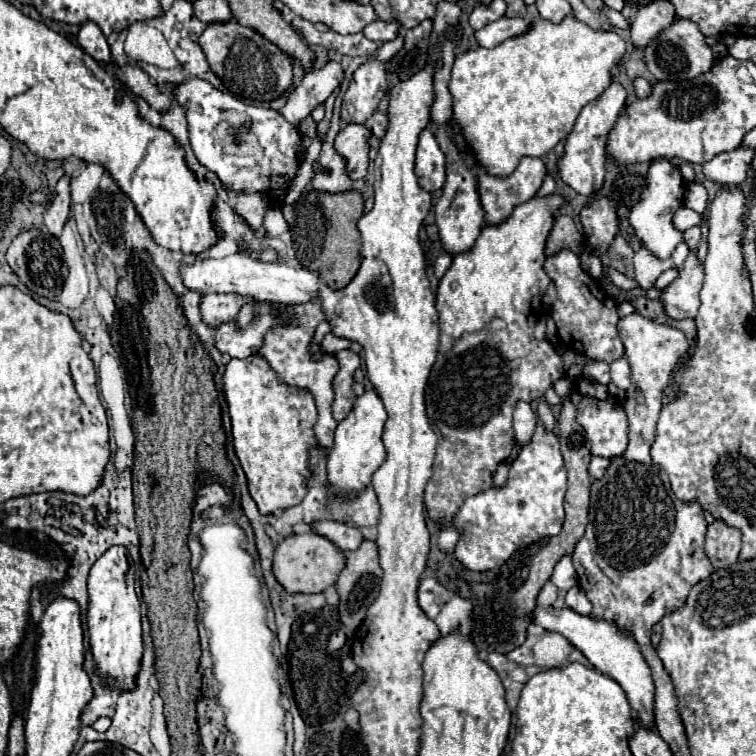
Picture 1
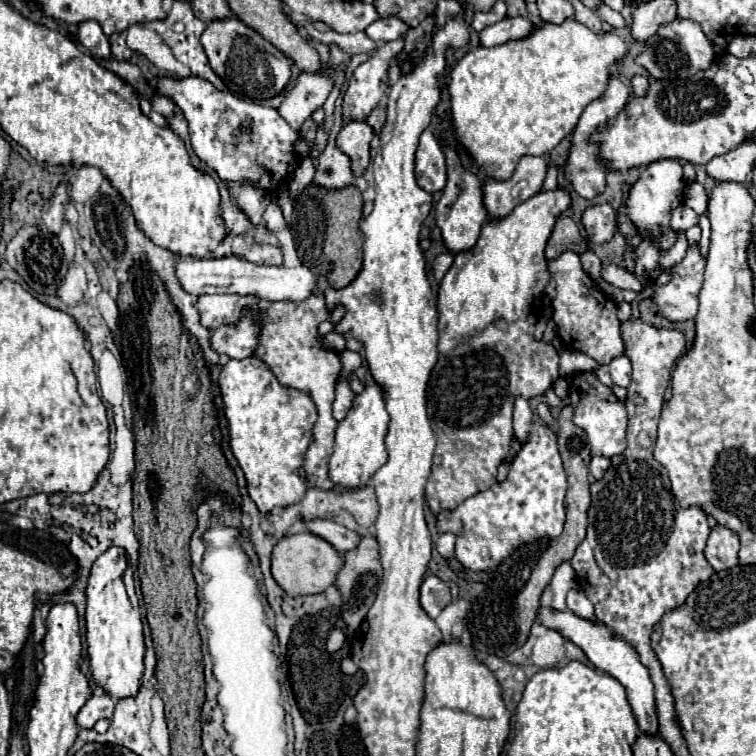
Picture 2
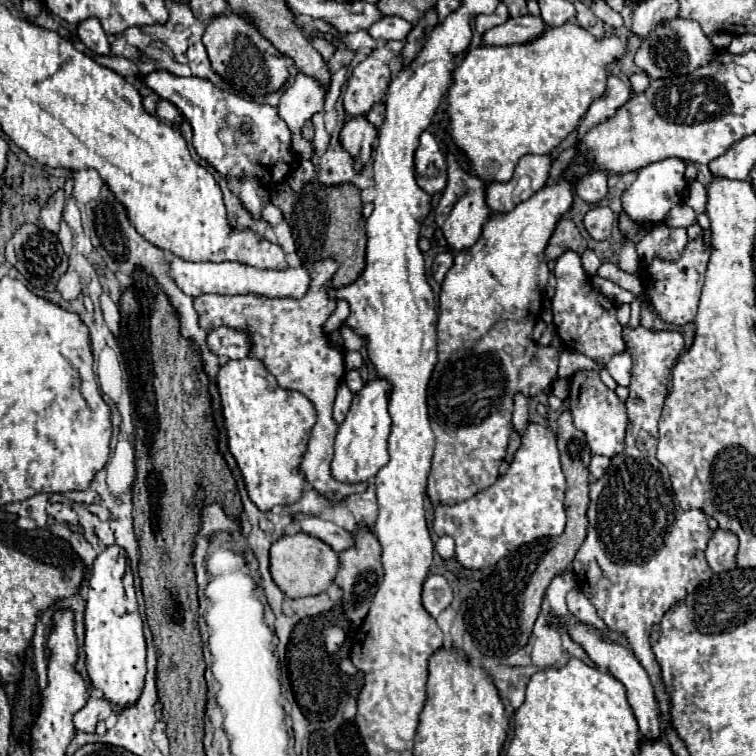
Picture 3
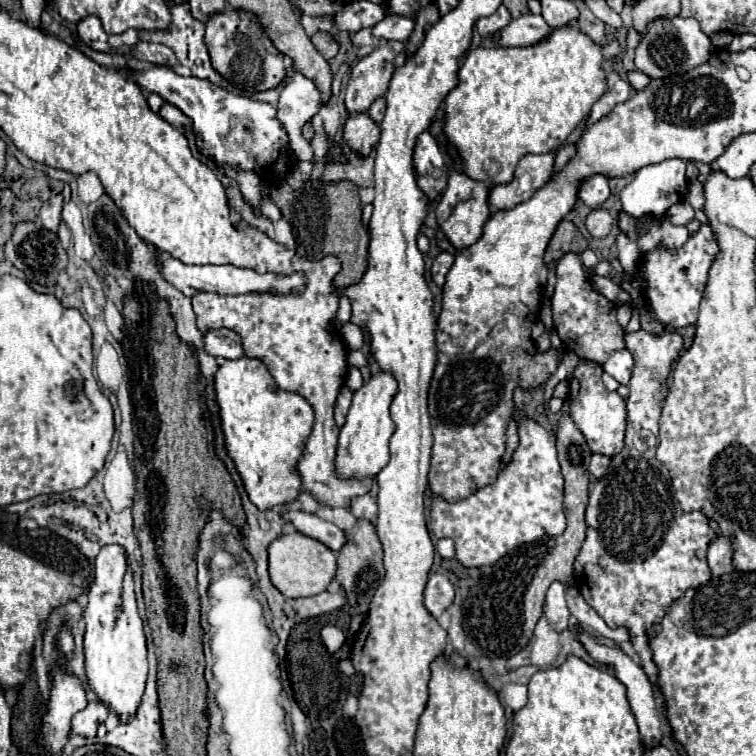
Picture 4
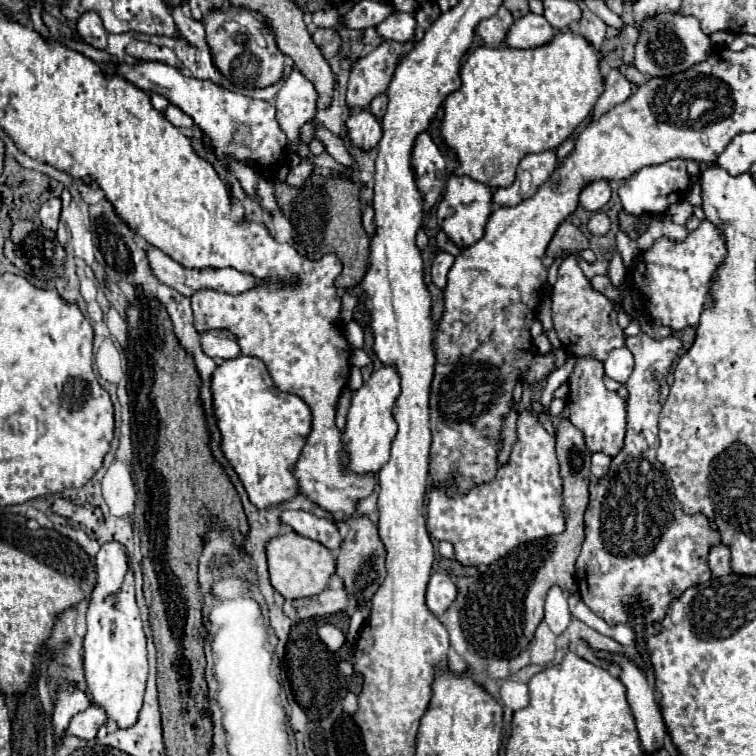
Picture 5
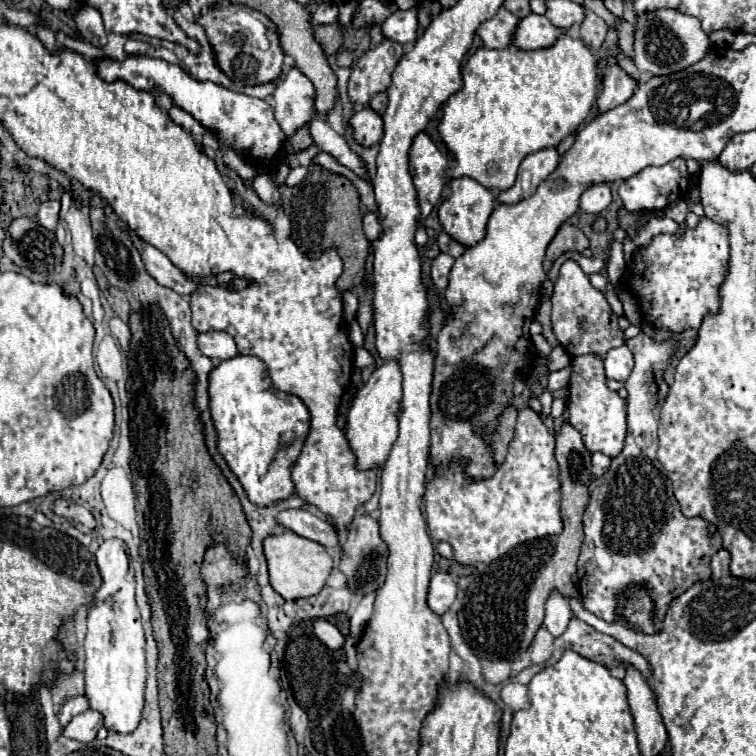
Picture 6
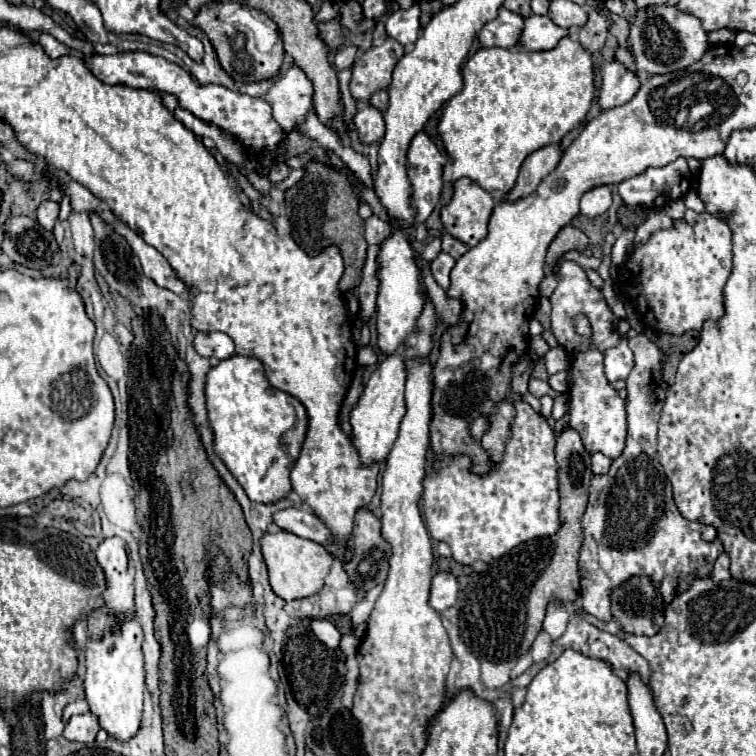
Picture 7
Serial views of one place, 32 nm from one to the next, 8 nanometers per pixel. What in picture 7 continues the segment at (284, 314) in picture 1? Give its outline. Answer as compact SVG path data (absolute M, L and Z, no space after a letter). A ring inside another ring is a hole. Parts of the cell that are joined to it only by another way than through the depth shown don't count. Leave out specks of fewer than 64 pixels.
M196 332L194 344L196 344L196 352L206 358L214 356L218 360L226 360L236 354L232 338L224 332Z

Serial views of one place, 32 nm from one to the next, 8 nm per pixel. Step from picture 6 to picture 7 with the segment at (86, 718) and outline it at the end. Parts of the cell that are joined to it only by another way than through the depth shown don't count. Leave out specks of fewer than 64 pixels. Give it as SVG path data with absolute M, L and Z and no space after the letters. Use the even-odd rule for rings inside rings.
M86 712L86 714L80 714L80 716L72 716L72 720L64 728L64 738L76 740L76 742L82 742L82 744L92 744L98 730L100 730L100 724L98 724L96 714Z

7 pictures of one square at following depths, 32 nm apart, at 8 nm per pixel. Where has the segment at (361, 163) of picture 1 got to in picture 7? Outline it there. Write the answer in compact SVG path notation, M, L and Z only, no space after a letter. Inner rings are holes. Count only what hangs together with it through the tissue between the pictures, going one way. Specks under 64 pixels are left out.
M372 106L358 110L358 114L354 116L354 126L358 130L360 142L364 144L374 144L384 138L384 116Z

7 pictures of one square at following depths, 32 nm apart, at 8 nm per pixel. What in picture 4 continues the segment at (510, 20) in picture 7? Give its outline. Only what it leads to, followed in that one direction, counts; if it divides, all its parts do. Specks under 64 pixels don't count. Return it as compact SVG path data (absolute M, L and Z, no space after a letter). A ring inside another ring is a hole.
M500 6L492 16L484 16L476 20L476 30L480 32L480 36L488 36L492 32L498 32L500 28L504 28L504 24L508 24L510 20L510 12L506 10L506 6Z

